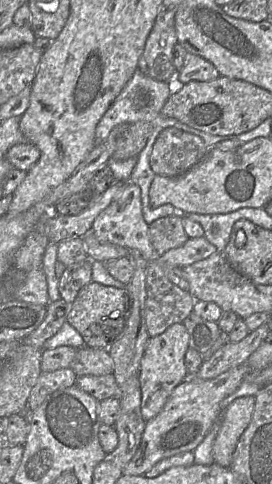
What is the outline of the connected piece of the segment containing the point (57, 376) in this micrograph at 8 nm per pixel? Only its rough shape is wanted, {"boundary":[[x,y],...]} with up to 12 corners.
{"boundary":[[69,368],[42,372],[33,387],[27,409],[35,410],[60,389],[76,384]]}

